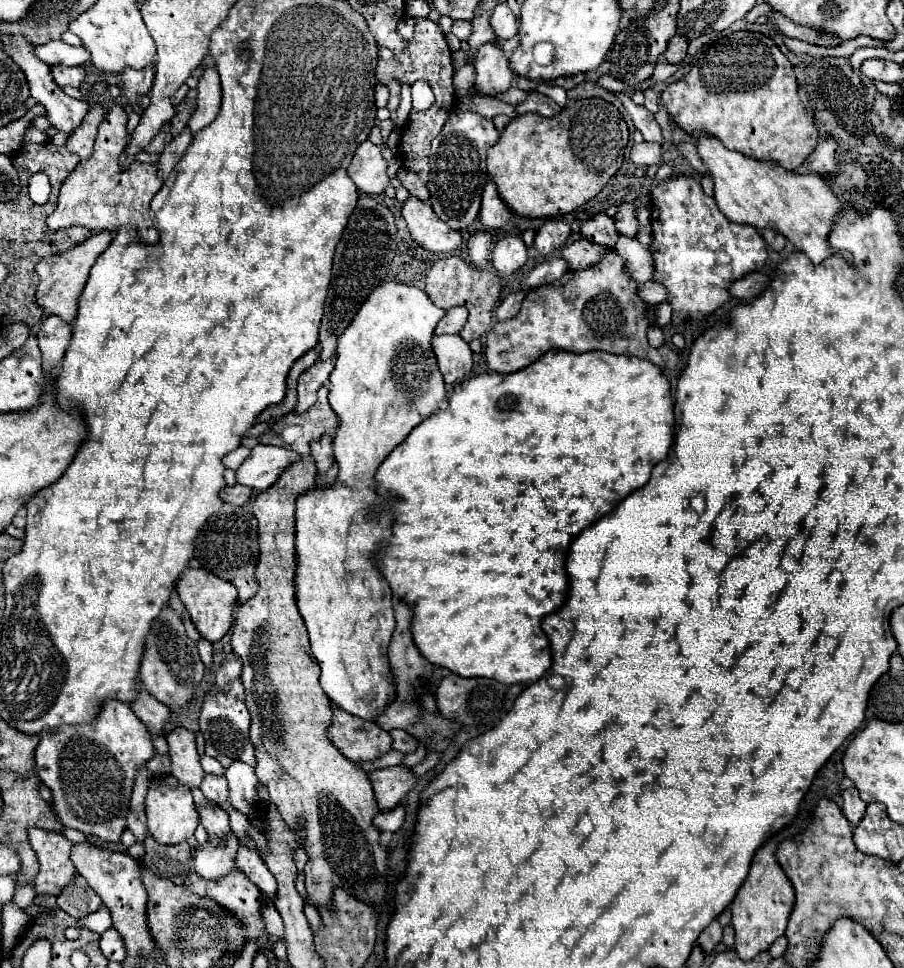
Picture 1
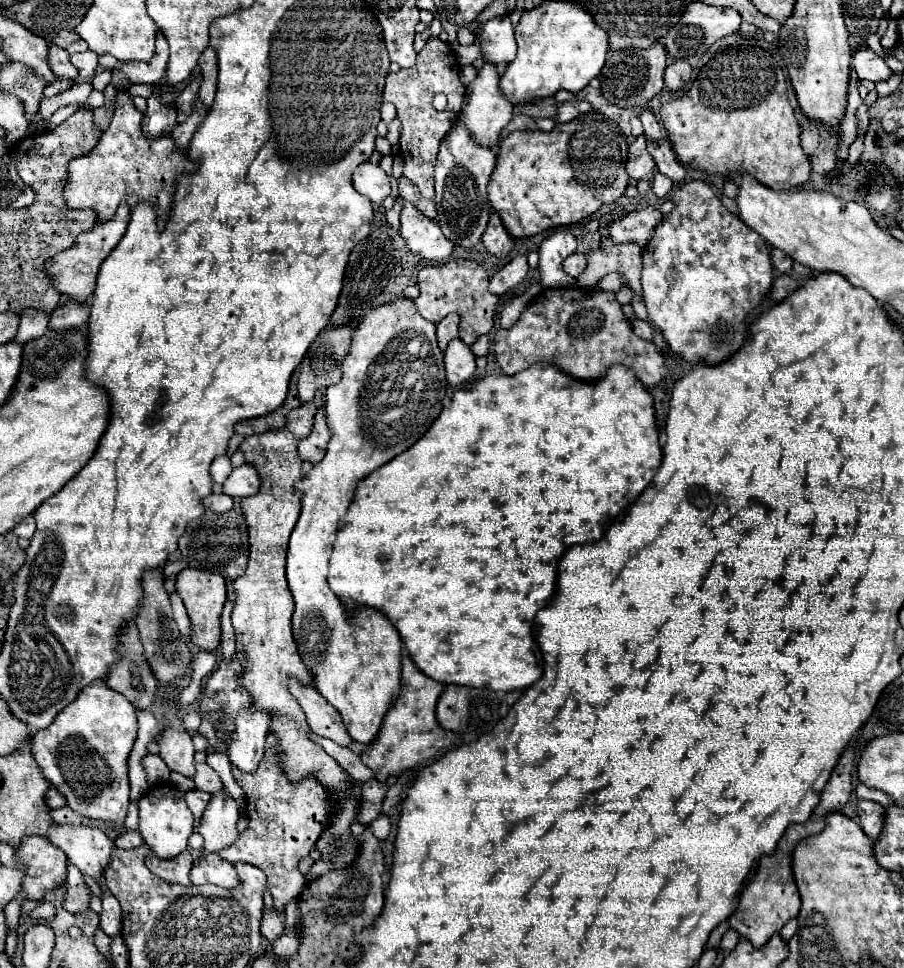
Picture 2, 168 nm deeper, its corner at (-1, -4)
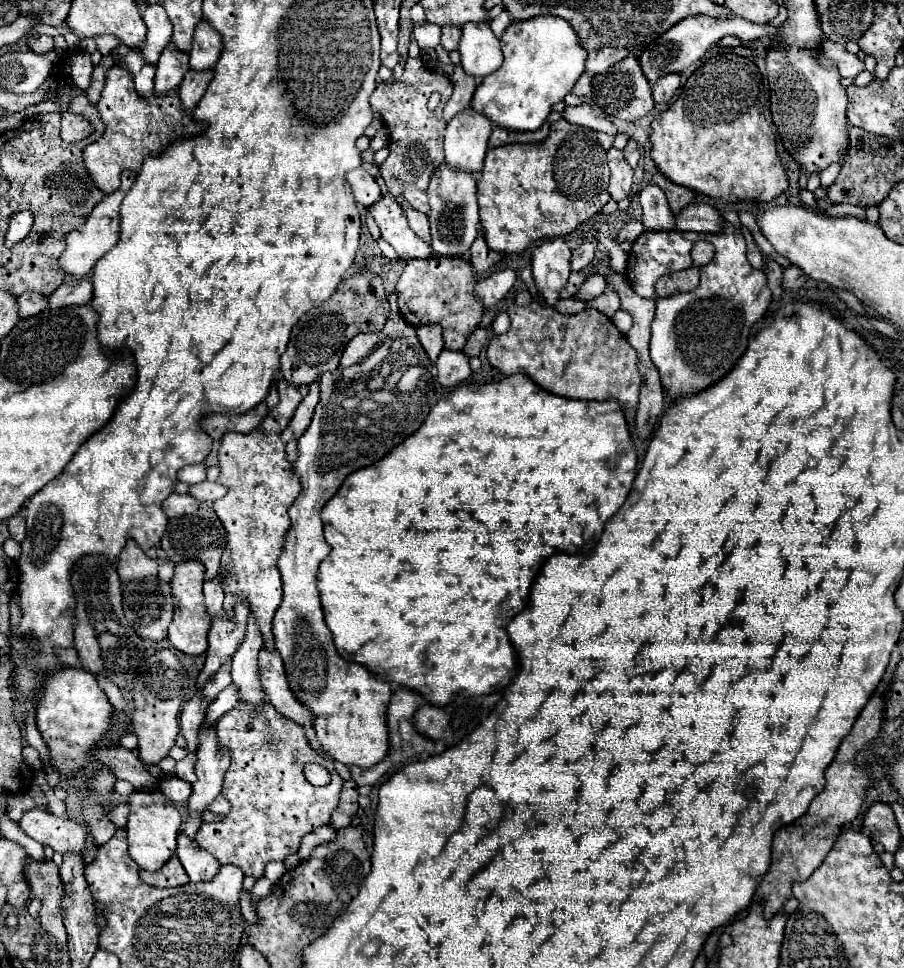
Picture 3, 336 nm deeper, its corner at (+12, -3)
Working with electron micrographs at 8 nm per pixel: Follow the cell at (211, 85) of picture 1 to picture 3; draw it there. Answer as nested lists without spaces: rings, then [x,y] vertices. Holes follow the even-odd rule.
[[[200,22],[194,32],[194,42],[190,50],[190,68],[194,72],[212,70],[222,52],[222,38],[206,22]]]

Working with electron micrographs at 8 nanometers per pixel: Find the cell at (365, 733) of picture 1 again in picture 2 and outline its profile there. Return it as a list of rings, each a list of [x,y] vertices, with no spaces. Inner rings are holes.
[[[289,679],[287,687],[291,695],[297,699],[297,703],[301,705],[311,731],[315,731],[321,737],[329,737],[331,741],[343,747],[349,747],[353,743],[353,739],[345,731],[345,725],[337,709],[333,709],[313,685],[303,685],[297,679]]]

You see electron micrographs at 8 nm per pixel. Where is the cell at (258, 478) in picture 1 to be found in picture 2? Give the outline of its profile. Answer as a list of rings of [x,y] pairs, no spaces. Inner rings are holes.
[[[243,463],[237,469],[233,469],[233,473],[223,483],[223,493],[229,495],[229,497],[233,497],[233,499],[255,495],[257,489],[259,489],[259,475],[247,463]]]

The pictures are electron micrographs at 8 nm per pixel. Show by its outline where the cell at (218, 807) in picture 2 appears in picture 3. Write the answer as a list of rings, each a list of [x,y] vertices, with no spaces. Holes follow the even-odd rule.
[[[198,734],[198,764],[196,782],[192,784],[192,796],[188,800],[188,814],[202,814],[222,794],[224,774],[230,766],[228,750],[220,748],[216,734]]]

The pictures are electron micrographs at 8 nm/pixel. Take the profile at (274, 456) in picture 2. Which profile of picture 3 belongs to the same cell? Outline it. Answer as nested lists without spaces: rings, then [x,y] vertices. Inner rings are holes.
[[[284,380],[278,382],[278,392],[280,402],[268,412],[268,416],[256,430],[246,436],[228,432],[222,438],[222,446],[218,452],[218,482],[224,482],[224,486],[228,486],[228,494],[214,502],[214,512],[222,520],[228,534],[226,554],[222,556],[220,564],[220,578],[226,594],[226,614],[234,614],[236,602],[248,602],[250,614],[254,616],[258,630],[262,632],[264,650],[270,652],[274,650],[272,618],[274,610],[282,602],[282,580],[276,562],[284,544],[284,534],[290,526],[288,508],[294,504],[296,496],[302,490],[298,478],[290,474],[290,464],[286,460],[280,434],[290,424],[304,396],[296,386],[290,386]]]

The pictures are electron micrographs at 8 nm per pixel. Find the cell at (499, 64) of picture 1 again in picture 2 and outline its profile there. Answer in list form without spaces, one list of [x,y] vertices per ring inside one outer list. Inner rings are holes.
[[[485,63],[485,67],[475,77],[475,81],[467,87],[467,97],[465,97],[465,103],[463,103],[461,121],[465,123],[469,135],[473,137],[473,141],[477,145],[493,149],[499,143],[501,131],[511,121],[511,117],[513,117],[513,105],[503,97],[501,89],[499,89],[499,75],[495,71],[495,65]]]

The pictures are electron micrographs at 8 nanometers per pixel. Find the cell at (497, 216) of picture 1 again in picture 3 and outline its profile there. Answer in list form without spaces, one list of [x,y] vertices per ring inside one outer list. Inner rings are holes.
[[[478,234],[478,238],[474,240],[474,244],[470,248],[470,262],[472,262],[474,270],[476,272],[486,272],[488,268],[492,268],[500,260],[502,260],[502,254],[490,250],[484,234]]]

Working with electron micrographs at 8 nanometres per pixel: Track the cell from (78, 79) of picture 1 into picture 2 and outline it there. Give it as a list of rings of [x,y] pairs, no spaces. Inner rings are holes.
[[[53,43],[49,45],[49,67],[57,77],[67,77],[67,79],[77,77],[77,69],[69,61],[69,53],[61,47],[53,47]]]

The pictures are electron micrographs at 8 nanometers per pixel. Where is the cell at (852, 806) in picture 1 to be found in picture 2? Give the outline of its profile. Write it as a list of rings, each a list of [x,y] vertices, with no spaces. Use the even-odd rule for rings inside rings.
[[[859,801],[857,803],[857,811],[859,811],[859,825],[861,829],[873,839],[877,841],[881,837],[881,827],[883,827],[883,817],[885,817],[885,809],[875,803],[875,801]]]

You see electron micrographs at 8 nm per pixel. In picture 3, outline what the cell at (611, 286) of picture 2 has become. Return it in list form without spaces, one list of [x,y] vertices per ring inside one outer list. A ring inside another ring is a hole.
[[[570,296],[570,298],[562,300],[560,304],[556,304],[556,310],[562,312],[562,314],[578,314],[584,308],[586,308],[586,302],[580,300],[580,298],[576,298],[576,296]]]

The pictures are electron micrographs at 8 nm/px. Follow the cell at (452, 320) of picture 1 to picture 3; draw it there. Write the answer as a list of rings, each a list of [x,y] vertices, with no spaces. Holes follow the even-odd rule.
[[[426,324],[426,326],[420,326],[416,332],[418,332],[418,340],[424,346],[428,358],[434,362],[438,358],[440,350],[444,348],[442,326],[440,324]]]

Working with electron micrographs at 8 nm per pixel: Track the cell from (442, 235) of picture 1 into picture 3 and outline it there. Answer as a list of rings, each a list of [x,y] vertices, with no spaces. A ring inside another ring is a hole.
[[[382,196],[378,198],[372,206],[370,212],[380,226],[382,238],[396,250],[396,254],[402,260],[414,260],[414,258],[428,258],[432,256],[432,246],[418,238],[412,228],[406,222],[404,212],[400,210],[398,202],[392,196]]]

